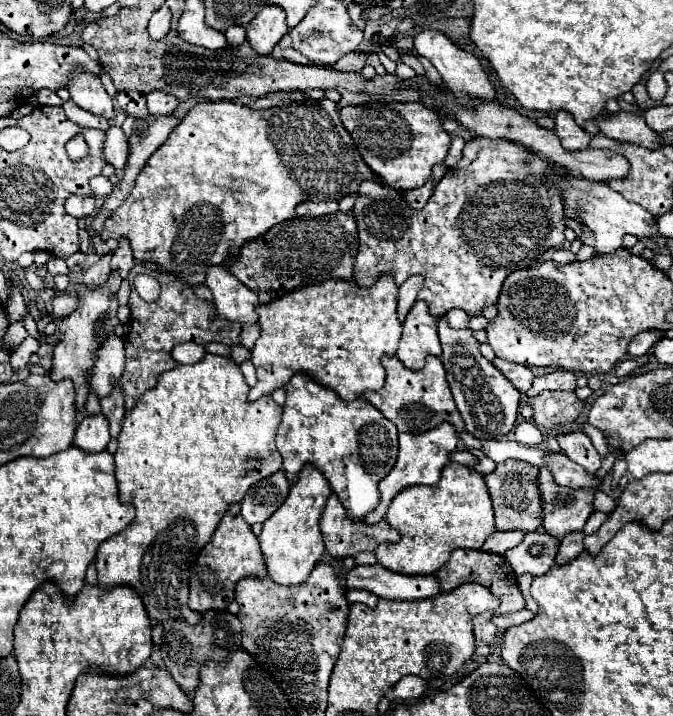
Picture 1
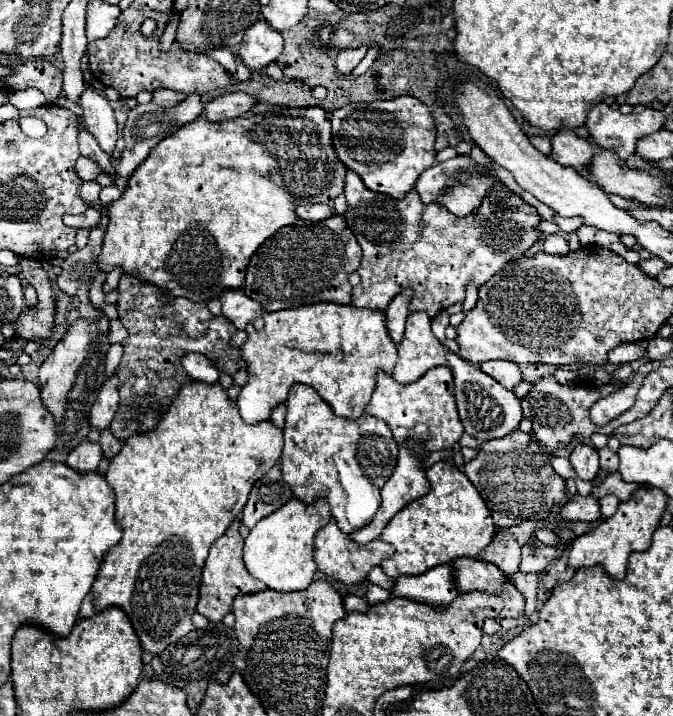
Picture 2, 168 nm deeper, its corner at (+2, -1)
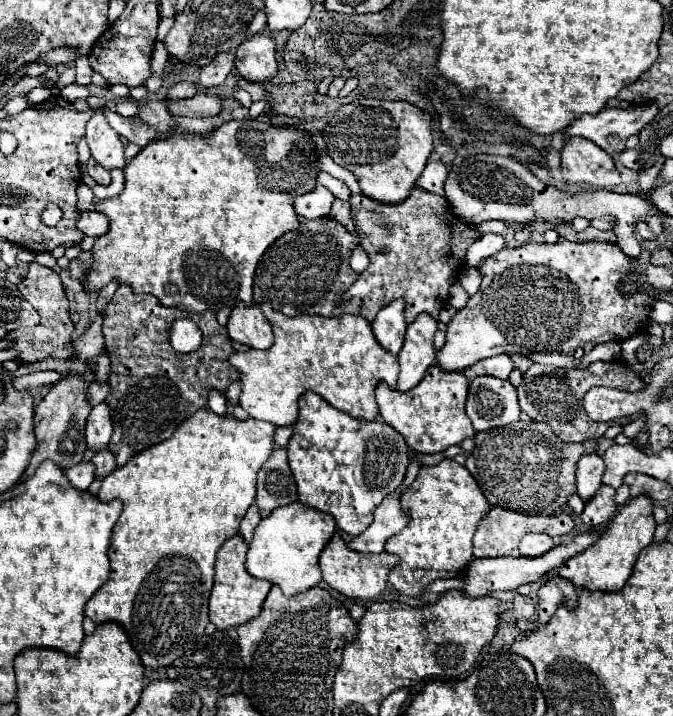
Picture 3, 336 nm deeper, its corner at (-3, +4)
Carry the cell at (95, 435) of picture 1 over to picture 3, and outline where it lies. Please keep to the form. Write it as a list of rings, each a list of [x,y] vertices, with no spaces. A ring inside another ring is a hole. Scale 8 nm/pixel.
[[[84,460],[66,470],[68,480],[72,482],[72,486],[78,486],[78,490],[86,490],[92,484],[94,474],[96,474],[94,464],[92,462],[84,462]]]

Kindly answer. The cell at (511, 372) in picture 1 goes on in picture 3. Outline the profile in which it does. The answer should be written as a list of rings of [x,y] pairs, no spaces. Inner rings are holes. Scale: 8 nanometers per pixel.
[[[500,354],[500,356],[492,356],[492,358],[486,358],[486,360],[476,362],[474,366],[466,368],[464,374],[470,380],[476,378],[476,376],[482,376],[482,374],[490,374],[490,376],[496,376],[496,378],[506,380],[512,370],[514,370],[512,358],[508,354]]]

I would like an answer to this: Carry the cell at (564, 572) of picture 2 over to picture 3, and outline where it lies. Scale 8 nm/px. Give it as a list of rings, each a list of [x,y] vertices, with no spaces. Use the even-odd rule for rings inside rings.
[[[558,574],[552,580],[544,582],[542,588],[538,590],[538,620],[526,624],[524,630],[536,630],[536,628],[544,626],[552,618],[558,604],[564,602],[564,598],[570,598],[568,606],[576,606],[576,592],[578,592],[578,588],[570,580],[566,580]]]

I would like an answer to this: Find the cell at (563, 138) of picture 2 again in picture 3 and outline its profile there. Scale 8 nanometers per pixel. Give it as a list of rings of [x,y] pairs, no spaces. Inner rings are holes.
[[[568,138],[560,150],[562,176],[568,184],[588,184],[592,188],[612,188],[620,184],[620,174],[600,146],[586,138]]]

